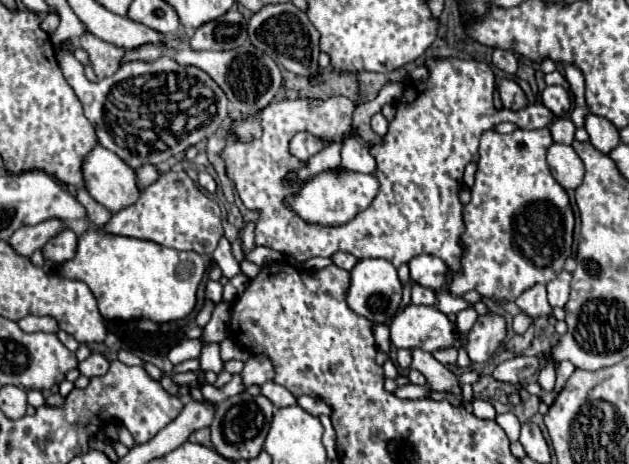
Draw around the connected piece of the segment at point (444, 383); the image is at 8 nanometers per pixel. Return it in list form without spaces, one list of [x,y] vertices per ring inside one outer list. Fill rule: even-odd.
[[[411,348],[411,356],[413,356],[411,368],[419,370],[427,378],[427,384],[435,392],[453,392],[457,396],[461,394],[461,386],[457,384],[457,376],[451,370],[447,370],[441,362],[437,362],[433,358],[433,354],[429,354],[421,348]]]

